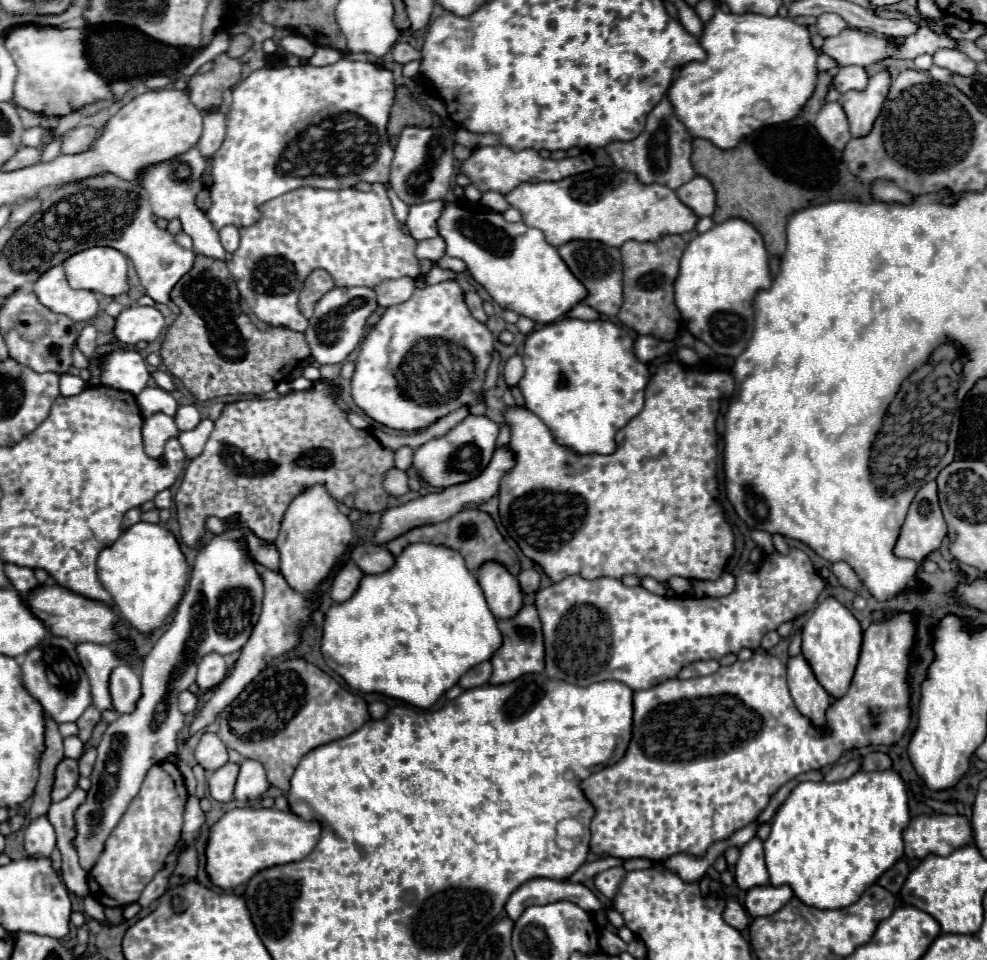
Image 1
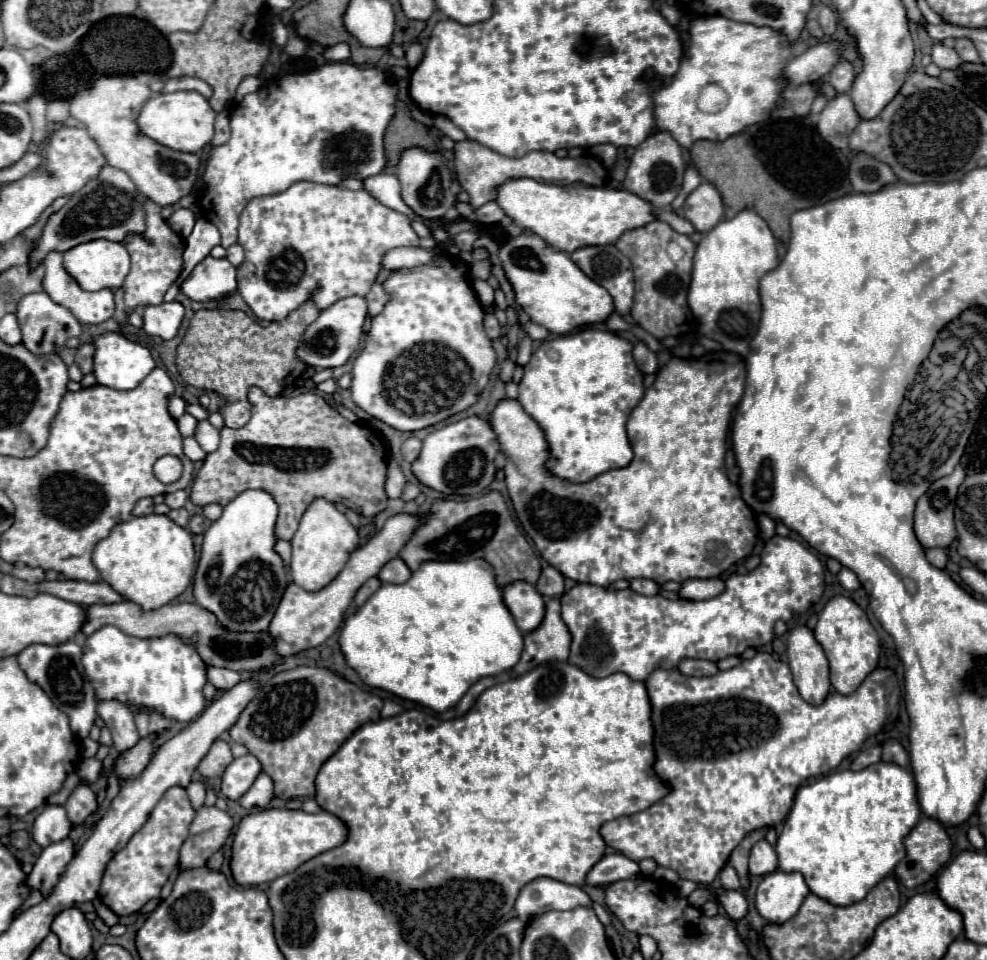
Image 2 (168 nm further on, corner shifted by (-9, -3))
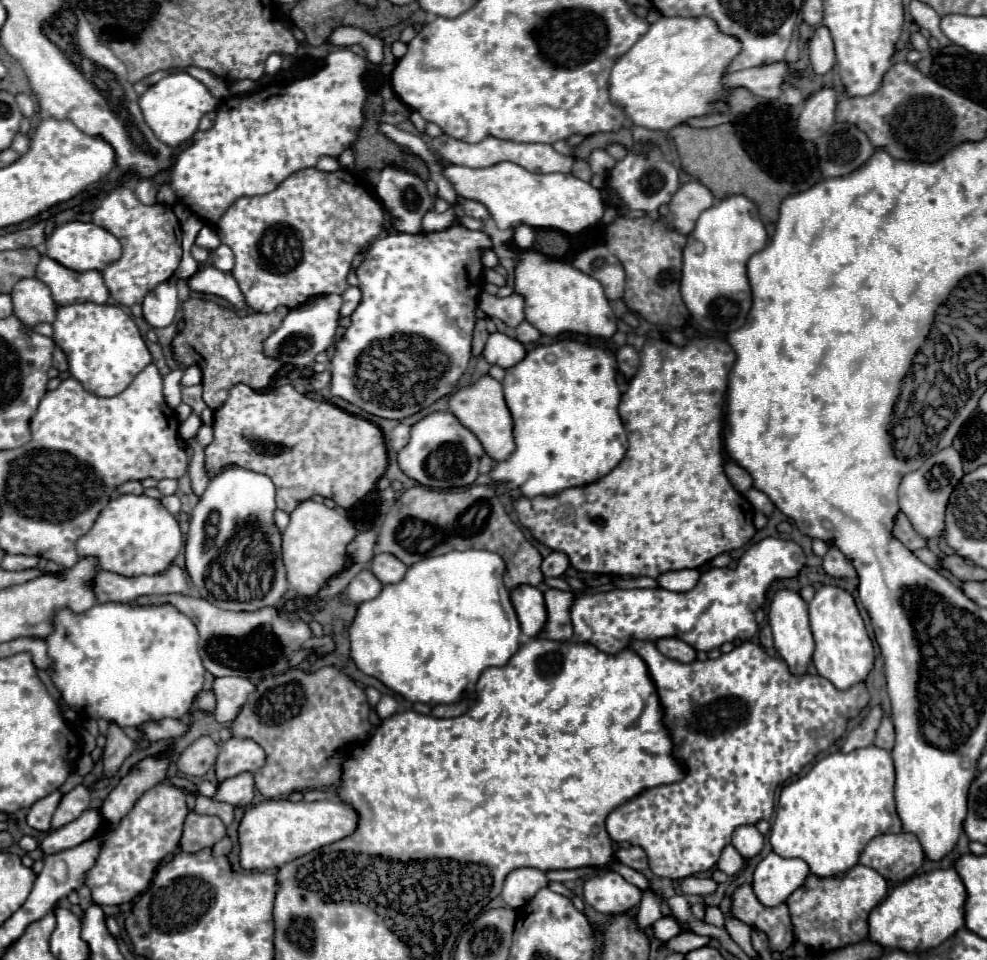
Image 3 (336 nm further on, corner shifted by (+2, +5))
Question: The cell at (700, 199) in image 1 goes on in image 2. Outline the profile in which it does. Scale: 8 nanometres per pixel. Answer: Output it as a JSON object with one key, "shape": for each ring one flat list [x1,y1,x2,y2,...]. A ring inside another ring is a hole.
{"shape":[[704,181,688,195,680,213,694,225,698,233,708,233,724,215,722,197,712,183]]}

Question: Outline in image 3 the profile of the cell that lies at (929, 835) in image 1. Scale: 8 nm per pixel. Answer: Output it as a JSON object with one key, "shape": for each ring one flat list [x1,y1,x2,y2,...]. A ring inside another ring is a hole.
{"shape":[[913,833,879,835,865,847,859,863,879,871,889,881,909,879,925,861,925,851]]}

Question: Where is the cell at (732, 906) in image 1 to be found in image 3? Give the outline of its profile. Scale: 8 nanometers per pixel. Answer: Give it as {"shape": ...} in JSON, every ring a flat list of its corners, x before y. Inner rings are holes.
{"shape":[[687,877,683,879,681,885,683,893,687,895,711,895,717,889,717,883,713,879,703,879,703,877]]}

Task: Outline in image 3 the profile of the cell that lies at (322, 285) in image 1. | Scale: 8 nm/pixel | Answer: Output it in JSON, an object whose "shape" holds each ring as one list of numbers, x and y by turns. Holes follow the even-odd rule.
{"shape":[[187,299,183,303,185,327,175,335,171,351,175,363,185,367,197,365,201,369,203,401,207,403,207,407,211,407,213,411,219,409,225,403,229,389,237,383,251,385,257,391,265,389,271,383,273,375,276,375,281,367,281,362,277,359,267,359,267,355,263,355,263,339,267,339,271,331,279,329,279,323,283,323,287,313,287,307,279,307,273,313,253,313,249,317,239,319,231,309,219,309,215,303,209,301]]}

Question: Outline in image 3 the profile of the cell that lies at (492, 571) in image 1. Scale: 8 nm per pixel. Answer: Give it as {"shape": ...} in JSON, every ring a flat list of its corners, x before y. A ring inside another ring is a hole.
{"shape":[[531,585,515,587,515,591,511,591,511,603,517,611,521,631,527,637,535,637,543,629,545,619,547,619,543,593]]}

